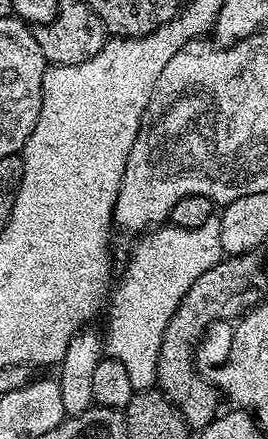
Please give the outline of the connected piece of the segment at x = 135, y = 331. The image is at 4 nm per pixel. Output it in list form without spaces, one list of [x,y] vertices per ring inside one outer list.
[[[214,216],[204,221],[203,225],[198,226],[196,229],[184,229],[183,227],[176,226],[173,224],[160,225],[153,228],[150,232],[143,234],[141,239],[134,247],[134,257],[131,259],[127,269],[126,275],[118,283],[118,288],[115,289],[112,297],[112,315],[110,317],[110,331],[105,332],[104,335],[104,351],[105,354],[112,359],[120,361],[124,365],[124,369],[128,372],[128,377],[131,378],[132,387],[135,391],[146,391],[151,390],[157,384],[158,377],[158,361],[160,353],[160,345],[163,341],[164,329],[167,328],[168,321],[171,320],[173,313],[179,307],[180,301],[183,299],[188,289],[192,287],[193,282],[196,281],[197,277],[201,274],[206,273],[213,265],[219,263],[223,256],[223,245],[221,244],[220,238],[220,217]]]

